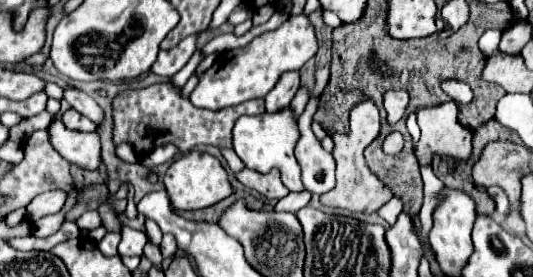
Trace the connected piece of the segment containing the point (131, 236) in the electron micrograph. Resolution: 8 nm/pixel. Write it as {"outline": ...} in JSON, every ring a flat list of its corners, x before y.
{"outline":[[122,226,120,234,122,234,122,240,120,240,120,246,118,246,118,254,120,256,124,256,124,254,126,256,142,256,142,248,146,244,144,232,134,230,130,226]]}

